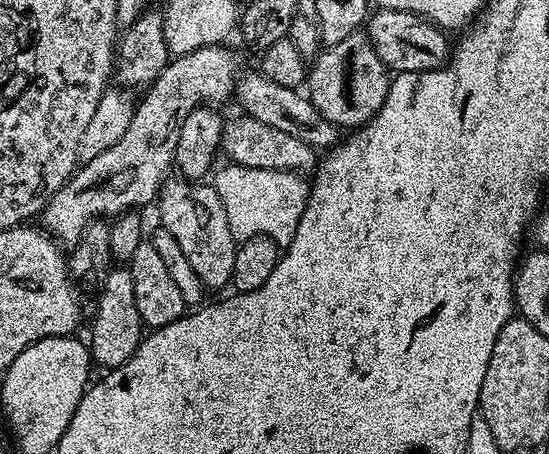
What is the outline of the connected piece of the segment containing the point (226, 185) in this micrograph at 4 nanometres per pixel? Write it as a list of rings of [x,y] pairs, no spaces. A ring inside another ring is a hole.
[[[224,163],[218,169],[215,170],[214,187],[218,191],[218,199],[222,199],[222,207],[226,207],[226,219],[237,242],[251,237],[268,237],[281,247],[288,246],[296,234],[298,219],[302,219],[302,211],[308,205],[309,182],[303,181],[299,172],[290,169],[259,169],[235,163]]]

